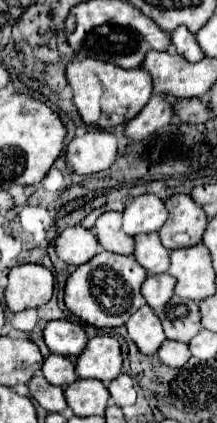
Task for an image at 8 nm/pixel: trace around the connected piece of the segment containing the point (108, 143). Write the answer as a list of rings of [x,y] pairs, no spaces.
[[[92,130],[84,136],[76,136],[66,146],[66,166],[76,174],[96,174],[110,168],[116,160],[118,138],[104,132]]]

